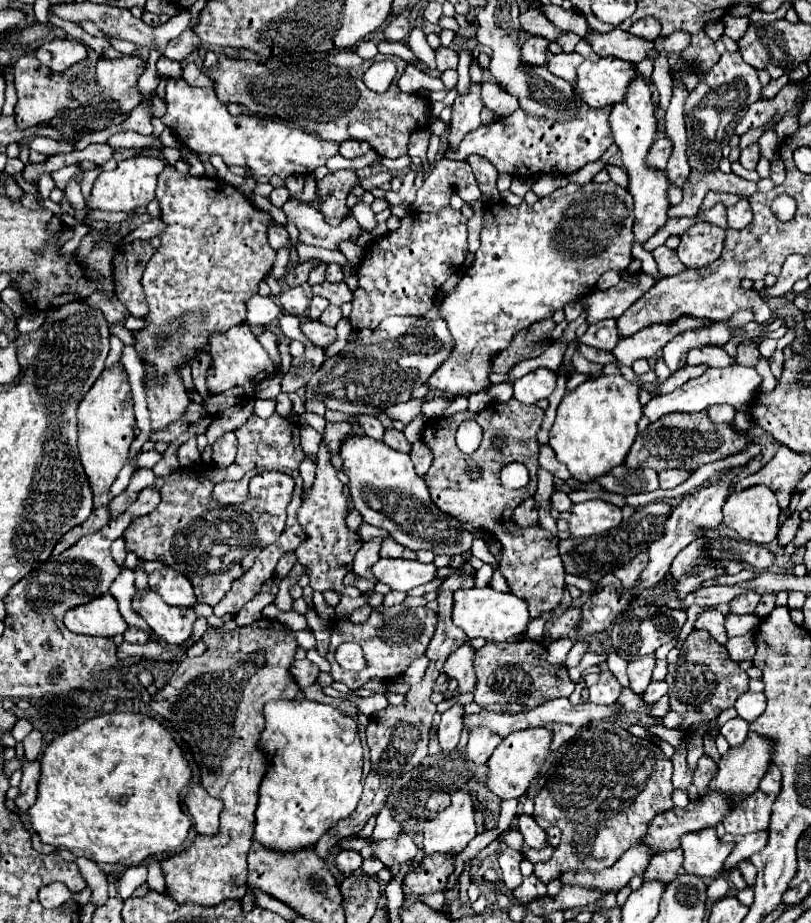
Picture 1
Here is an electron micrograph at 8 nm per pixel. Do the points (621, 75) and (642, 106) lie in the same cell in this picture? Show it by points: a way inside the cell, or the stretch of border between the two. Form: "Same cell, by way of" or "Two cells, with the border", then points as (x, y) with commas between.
Two cells, with the border (611, 106), (620, 104), (624, 100), (625, 94), (628, 92), (628, 89), (631, 88), (632, 83), (635, 80), (639, 80), (641, 76)

